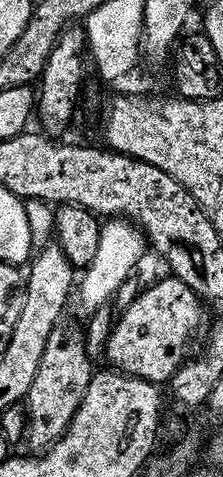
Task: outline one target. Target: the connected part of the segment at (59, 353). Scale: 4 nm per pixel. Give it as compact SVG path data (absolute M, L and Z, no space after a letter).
M66 324L57 327L52 332L49 341L46 342L46 348L42 352L42 359L38 362L37 373L34 374L34 382L31 383L30 390L27 392L24 404L28 413L28 431L26 433L26 442L33 448L33 451L41 451L59 440L62 433L68 428L73 414L77 412L78 406L85 397L86 387L92 380L94 371L93 361L87 356L84 346L84 334L81 329L74 329Z

